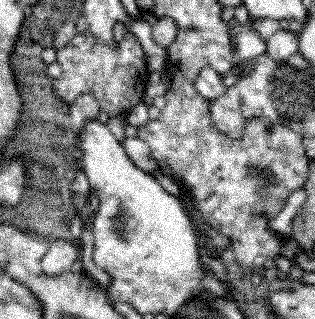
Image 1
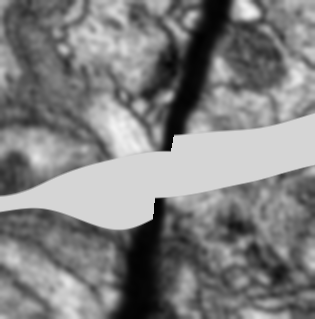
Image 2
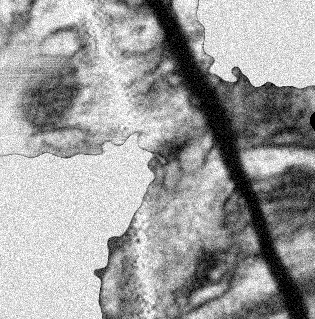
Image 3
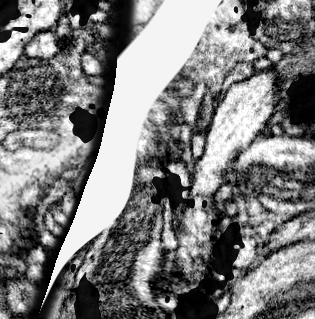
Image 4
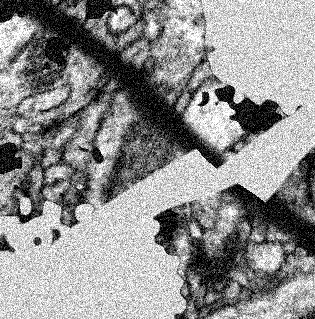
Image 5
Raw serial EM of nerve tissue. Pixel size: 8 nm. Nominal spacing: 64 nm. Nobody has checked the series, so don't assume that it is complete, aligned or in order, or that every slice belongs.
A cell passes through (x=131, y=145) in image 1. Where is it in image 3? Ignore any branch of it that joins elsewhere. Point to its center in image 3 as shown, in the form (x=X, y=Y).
(x=192, y=155)

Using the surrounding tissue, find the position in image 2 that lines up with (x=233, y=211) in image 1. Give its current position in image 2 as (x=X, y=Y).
(x=214, y=223)

